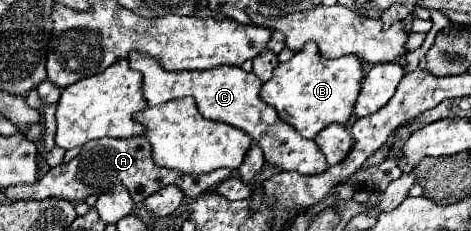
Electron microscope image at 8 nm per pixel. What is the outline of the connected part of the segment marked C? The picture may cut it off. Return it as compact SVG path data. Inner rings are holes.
M131 52L129 66L143 74L141 90L149 106L157 106L173 98L193 96L197 102L197 110L203 118L235 126L247 132L253 140L257 140L269 164L281 166L283 170L295 170L305 176L321 174L329 168L317 144L313 140L303 138L295 128L281 122L275 108L271 108L259 98L261 80L253 72L245 72L239 66L219 66L203 72L167 72L165 68L159 68L157 60L151 60L151 56L143 56L143 52Z

